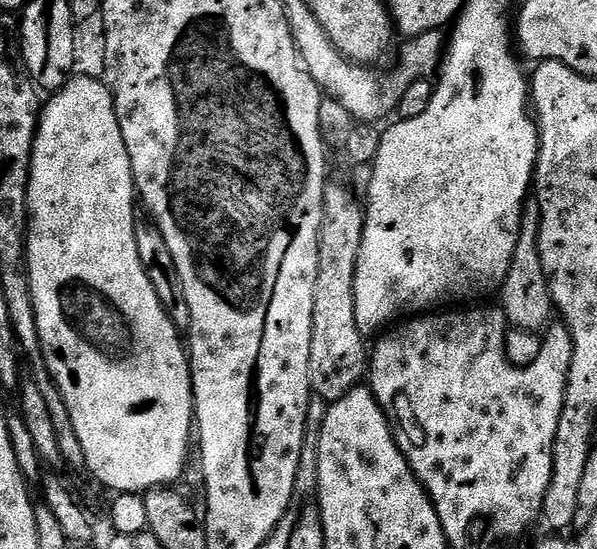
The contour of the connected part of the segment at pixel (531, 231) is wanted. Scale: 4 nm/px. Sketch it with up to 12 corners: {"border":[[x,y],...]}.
{"border":[[524,202],[518,247],[499,290],[508,325],[553,316],[542,271],[540,208]]}

